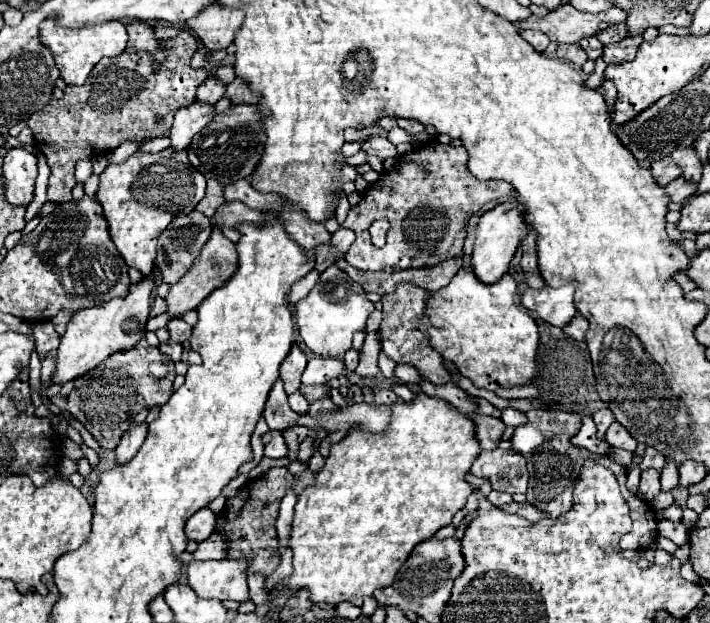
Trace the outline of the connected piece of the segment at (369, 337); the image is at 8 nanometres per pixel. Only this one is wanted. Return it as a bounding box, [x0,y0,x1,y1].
[355,332,381,376]

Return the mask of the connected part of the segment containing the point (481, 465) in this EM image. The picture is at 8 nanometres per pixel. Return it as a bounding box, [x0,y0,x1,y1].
[471,448,527,492]

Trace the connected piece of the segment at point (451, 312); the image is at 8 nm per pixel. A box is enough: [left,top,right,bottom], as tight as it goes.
[421,268,539,390]

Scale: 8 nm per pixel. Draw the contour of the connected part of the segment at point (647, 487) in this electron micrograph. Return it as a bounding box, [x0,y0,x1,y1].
[637,468,661,502]

